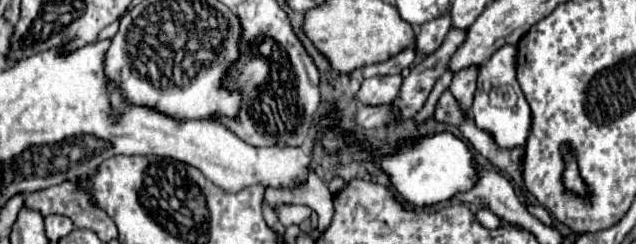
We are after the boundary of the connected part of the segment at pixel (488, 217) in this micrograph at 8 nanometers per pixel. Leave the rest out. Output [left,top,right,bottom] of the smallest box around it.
[475,208,501,228]

